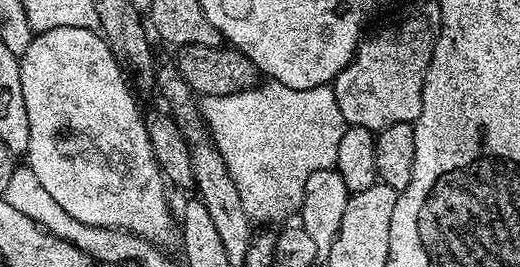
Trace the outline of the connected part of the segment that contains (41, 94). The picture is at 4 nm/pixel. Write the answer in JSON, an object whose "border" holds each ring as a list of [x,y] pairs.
{"border":[[[60,26],[58,29],[50,29],[47,32],[39,32],[34,41],[20,54],[20,86],[24,94],[24,110],[28,110],[28,150],[24,153],[24,160],[28,167],[36,174],[37,181],[48,190],[51,198],[63,210],[66,210],[72,218],[82,224],[92,227],[117,228],[120,231],[128,231],[140,238],[148,239],[153,244],[166,246],[170,239],[176,236],[176,221],[170,216],[168,202],[165,201],[167,181],[164,173],[158,167],[156,158],[152,154],[152,142],[148,138],[146,129],[146,117],[143,109],[138,109],[134,101],[135,93],[128,83],[128,77],[118,59],[112,54],[112,50],[106,45],[106,41],[95,29],[82,29],[76,26]]]}

